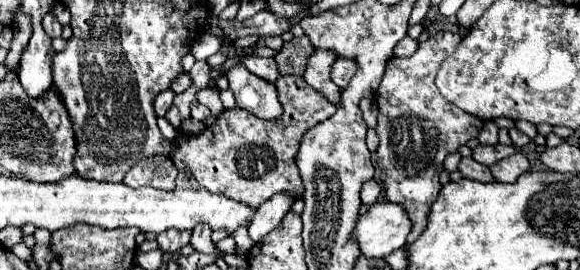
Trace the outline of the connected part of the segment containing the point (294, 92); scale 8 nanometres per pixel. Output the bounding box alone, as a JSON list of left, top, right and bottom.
[171,76,335,206]

